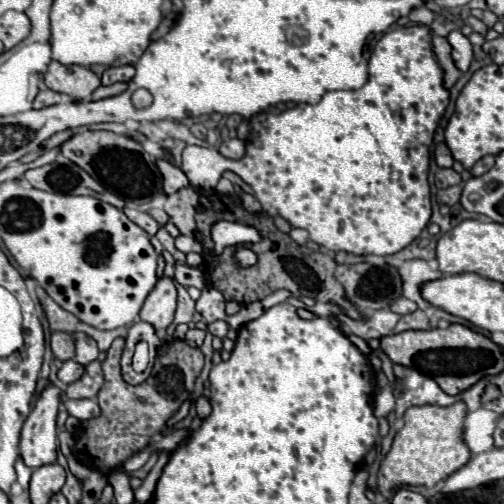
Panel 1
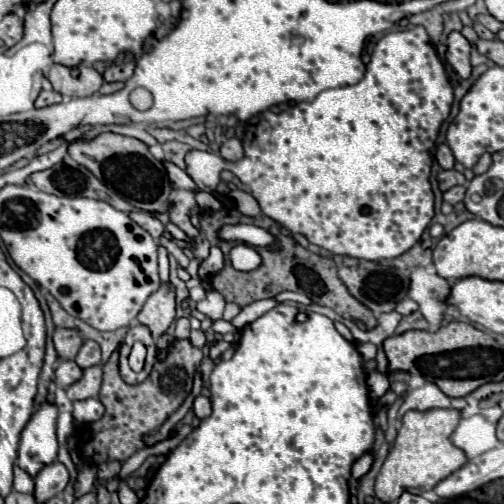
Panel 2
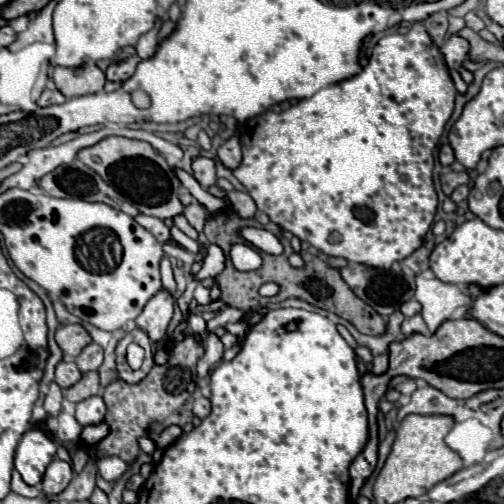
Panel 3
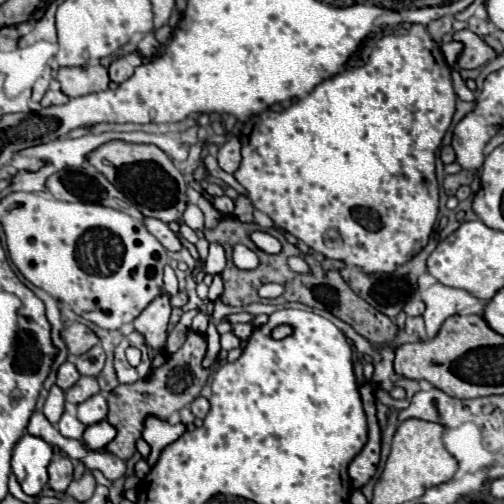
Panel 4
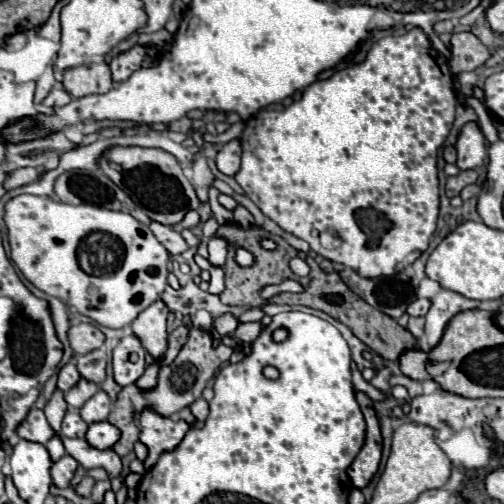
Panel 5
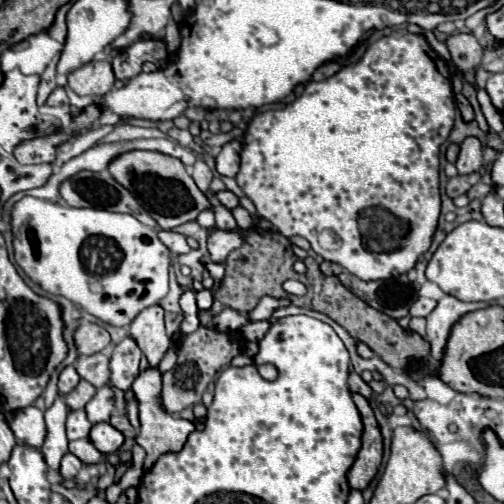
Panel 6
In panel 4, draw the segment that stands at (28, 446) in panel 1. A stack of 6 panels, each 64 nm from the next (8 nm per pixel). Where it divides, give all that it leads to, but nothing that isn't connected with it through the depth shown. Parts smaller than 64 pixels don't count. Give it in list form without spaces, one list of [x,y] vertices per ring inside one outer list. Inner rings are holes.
[[[24,434],[14,446],[12,454],[12,472],[18,476],[18,482],[26,494],[40,494],[48,484],[48,464],[54,458],[54,450],[40,436]]]

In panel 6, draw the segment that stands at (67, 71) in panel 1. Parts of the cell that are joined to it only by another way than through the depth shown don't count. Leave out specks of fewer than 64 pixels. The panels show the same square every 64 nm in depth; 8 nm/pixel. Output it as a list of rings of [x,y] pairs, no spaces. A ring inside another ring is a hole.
[[[88,62],[68,74],[68,88],[78,96],[104,96],[114,88],[114,72],[110,62]]]

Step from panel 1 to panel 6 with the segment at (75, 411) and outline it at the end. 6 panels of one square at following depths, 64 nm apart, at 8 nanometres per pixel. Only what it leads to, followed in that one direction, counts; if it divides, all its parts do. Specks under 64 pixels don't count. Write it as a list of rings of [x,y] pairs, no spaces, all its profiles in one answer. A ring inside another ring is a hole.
[[[102,386],[96,396],[86,404],[84,412],[86,412],[86,418],[92,422],[92,424],[98,424],[98,422],[108,422],[110,420],[110,414],[114,410],[114,394],[108,386]]]

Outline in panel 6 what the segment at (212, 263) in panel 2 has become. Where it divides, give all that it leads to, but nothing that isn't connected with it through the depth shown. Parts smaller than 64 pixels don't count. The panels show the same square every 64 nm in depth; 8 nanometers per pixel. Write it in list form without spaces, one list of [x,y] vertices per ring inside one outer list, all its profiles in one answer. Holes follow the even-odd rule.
[[[216,230],[208,238],[208,252],[212,262],[224,262],[226,256],[240,248],[240,232],[242,230]]]

